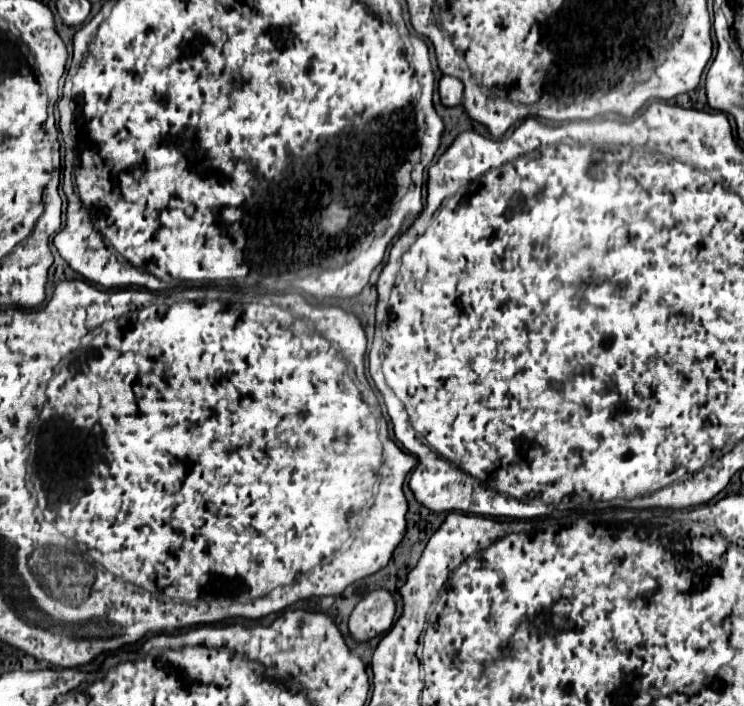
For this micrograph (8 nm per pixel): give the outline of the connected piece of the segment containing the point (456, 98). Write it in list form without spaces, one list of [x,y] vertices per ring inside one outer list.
[[[444,76],[438,84],[438,92],[440,92],[440,100],[444,106],[452,108],[452,106],[458,106],[462,102],[462,82],[456,80],[454,76]]]

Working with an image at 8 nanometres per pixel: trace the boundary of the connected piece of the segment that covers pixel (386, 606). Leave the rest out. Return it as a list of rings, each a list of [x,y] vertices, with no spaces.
[[[372,590],[354,608],[348,630],[354,642],[368,642],[374,636],[386,634],[392,628],[396,604],[388,590]]]

